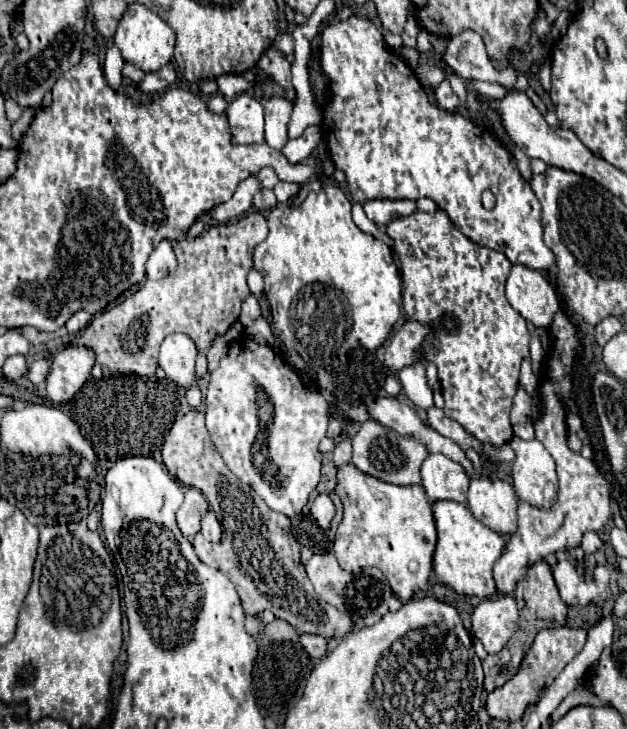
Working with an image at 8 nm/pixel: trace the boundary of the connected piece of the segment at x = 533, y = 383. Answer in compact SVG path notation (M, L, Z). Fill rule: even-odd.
M525 358L525 362L521 364L521 378L519 378L519 384L521 384L521 388L525 388L525 392L527 392L529 396L537 396L539 380L537 380L537 376L535 376L533 370L531 370L529 358Z

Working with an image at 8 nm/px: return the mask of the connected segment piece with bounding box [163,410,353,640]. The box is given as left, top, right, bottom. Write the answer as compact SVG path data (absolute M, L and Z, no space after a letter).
M191 410L181 420L175 420L163 444L163 464L181 484L197 488L217 514L223 526L221 546L197 534L193 548L201 562L211 568L218 566L217 570L233 582L245 612L259 614L271 610L275 618L291 622L297 632L317 634L327 640L343 638L353 630L349 616L343 616L343 612L327 602L319 602L319 594L313 590L301 566L299 542L289 532L289 518L273 512L261 496L233 476L209 438L203 412Z

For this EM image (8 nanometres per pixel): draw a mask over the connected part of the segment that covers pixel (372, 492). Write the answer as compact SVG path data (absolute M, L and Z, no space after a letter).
M345 464L343 468L339 468L337 476L339 476L339 484L335 488L335 494L341 498L345 512L343 512L343 520L337 528L337 536L335 536L335 544L333 544L335 558L349 572L355 572L359 568L371 568L371 566L379 568L387 576L395 596L399 596L403 602L407 602L413 596L413 592L425 588L425 584L429 582L429 576L433 572L437 526L435 526L435 518L433 518L433 508L425 496L425 488L421 484L395 486L395 484L375 480L373 476L363 476L353 464Z

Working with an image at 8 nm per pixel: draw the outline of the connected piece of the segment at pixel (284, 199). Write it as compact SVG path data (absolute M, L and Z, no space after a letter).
M277 182L275 184L275 196L281 204L287 204L299 190L299 184L287 184L287 182Z

